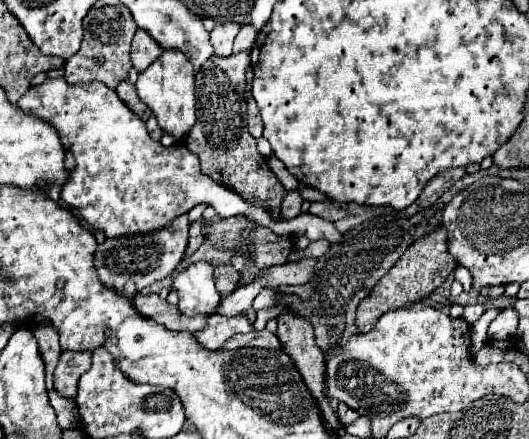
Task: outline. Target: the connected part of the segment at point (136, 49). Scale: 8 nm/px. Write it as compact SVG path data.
M137 28L133 42L131 42L131 62L139 72L145 70L159 56L161 50L163 48L159 48L155 40L151 40L147 32L143 32L143 28Z

